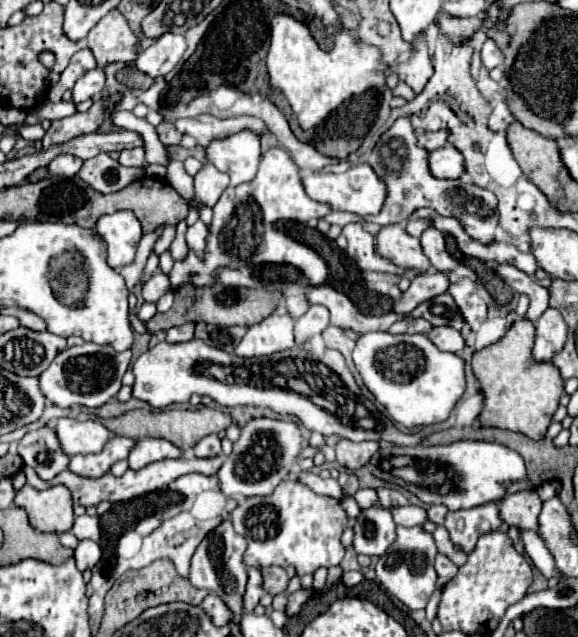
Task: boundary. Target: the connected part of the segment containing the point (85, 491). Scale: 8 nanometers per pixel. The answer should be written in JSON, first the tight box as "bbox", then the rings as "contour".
{"bbox":[23,454,225,508],"contour":[[[187,454],[187,456],[177,458],[177,460],[153,462],[153,464],[149,464],[149,466],[145,466],[145,468],[141,468],[141,470],[127,470],[121,478],[115,478],[115,476],[109,474],[109,472],[107,472],[105,476],[101,476],[101,478],[81,478],[81,476],[75,476],[71,470],[63,470],[59,476],[55,476],[53,480],[47,482],[47,480],[41,480],[41,478],[35,474],[35,470],[33,470],[33,468],[27,468],[27,466],[23,468],[23,474],[27,476],[27,484],[33,486],[33,488],[37,488],[37,490],[43,490],[43,488],[47,488],[47,486],[57,486],[57,484],[67,486],[69,492],[71,492],[71,496],[73,496],[73,502],[87,508],[87,506],[97,506],[97,504],[103,502],[103,500],[127,502],[127,500],[131,500],[131,498],[135,498],[135,496],[143,496],[143,494],[147,494],[147,492],[159,490],[159,488],[167,486],[171,480],[175,480],[175,478],[179,478],[179,476],[183,476],[183,474],[189,474],[189,472],[199,472],[199,474],[211,476],[211,474],[215,474],[215,472],[219,470],[219,466],[223,464],[223,460],[225,460],[225,454],[215,456],[215,458],[205,458],[205,460],[195,458],[193,454]]]}

